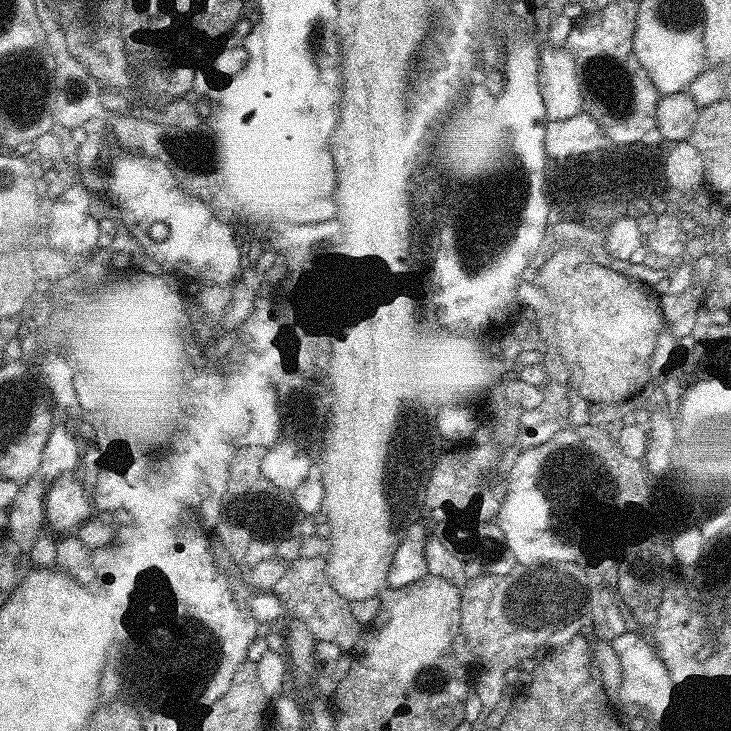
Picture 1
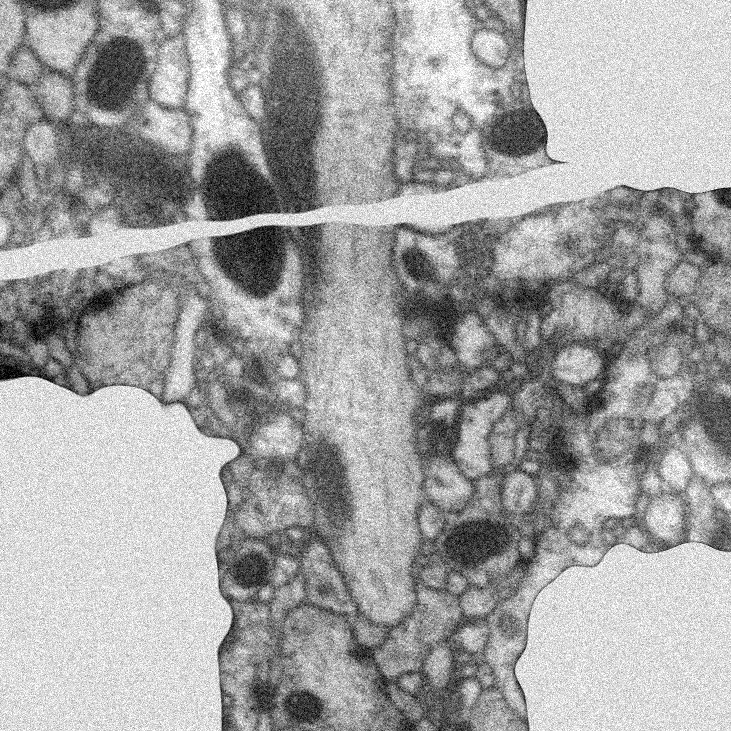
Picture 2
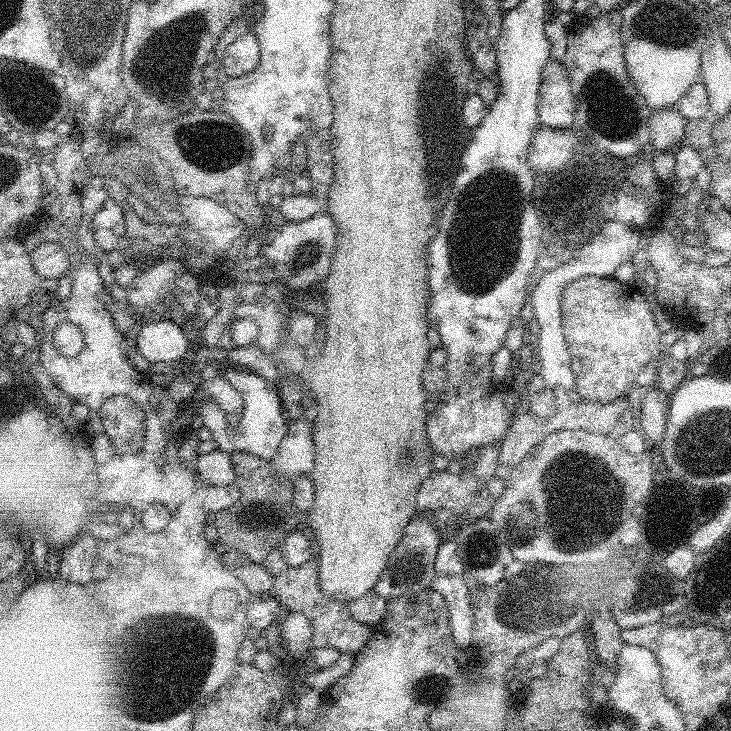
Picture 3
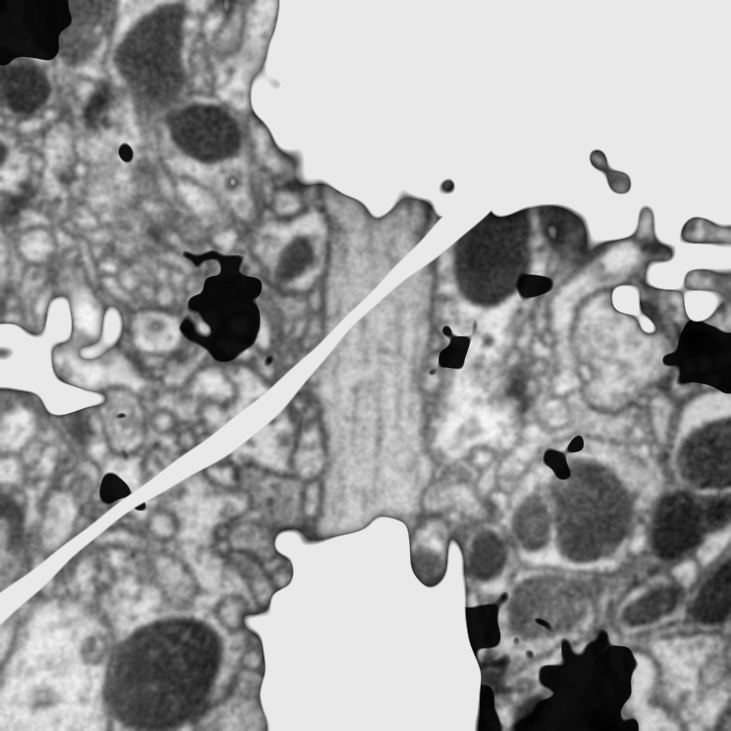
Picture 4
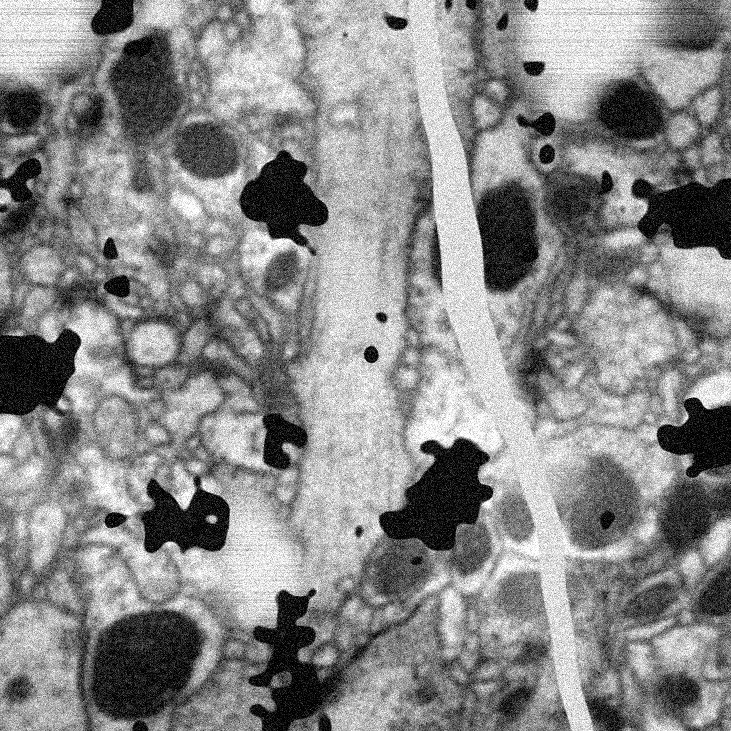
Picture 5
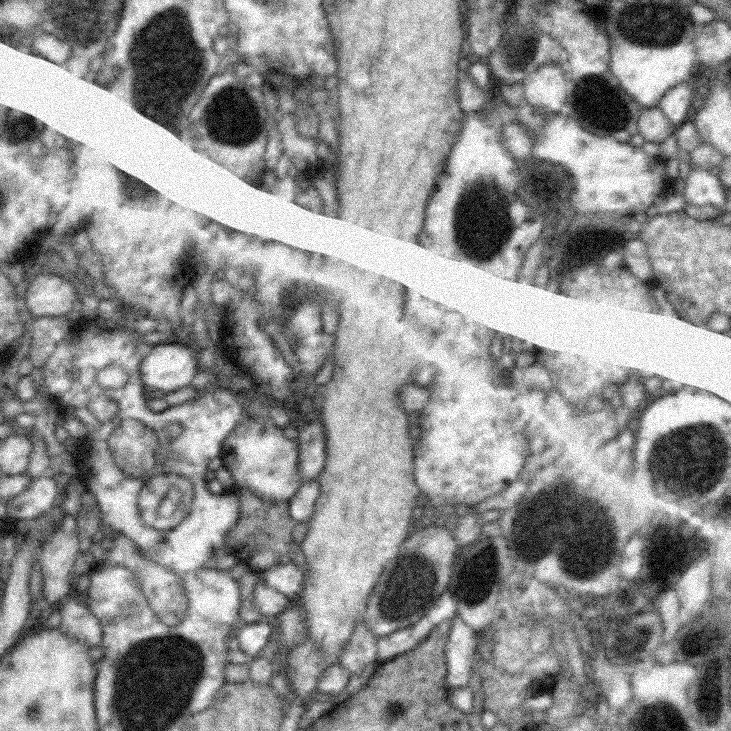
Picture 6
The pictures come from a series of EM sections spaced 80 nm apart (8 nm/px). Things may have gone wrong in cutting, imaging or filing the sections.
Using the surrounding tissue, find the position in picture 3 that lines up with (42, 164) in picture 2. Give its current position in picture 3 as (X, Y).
(683, 187)

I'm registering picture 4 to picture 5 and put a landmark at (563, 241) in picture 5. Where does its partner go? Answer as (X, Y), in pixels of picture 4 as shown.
(555, 257)

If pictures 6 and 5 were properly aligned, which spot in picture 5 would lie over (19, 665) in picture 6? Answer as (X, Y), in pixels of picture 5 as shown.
(4, 643)

